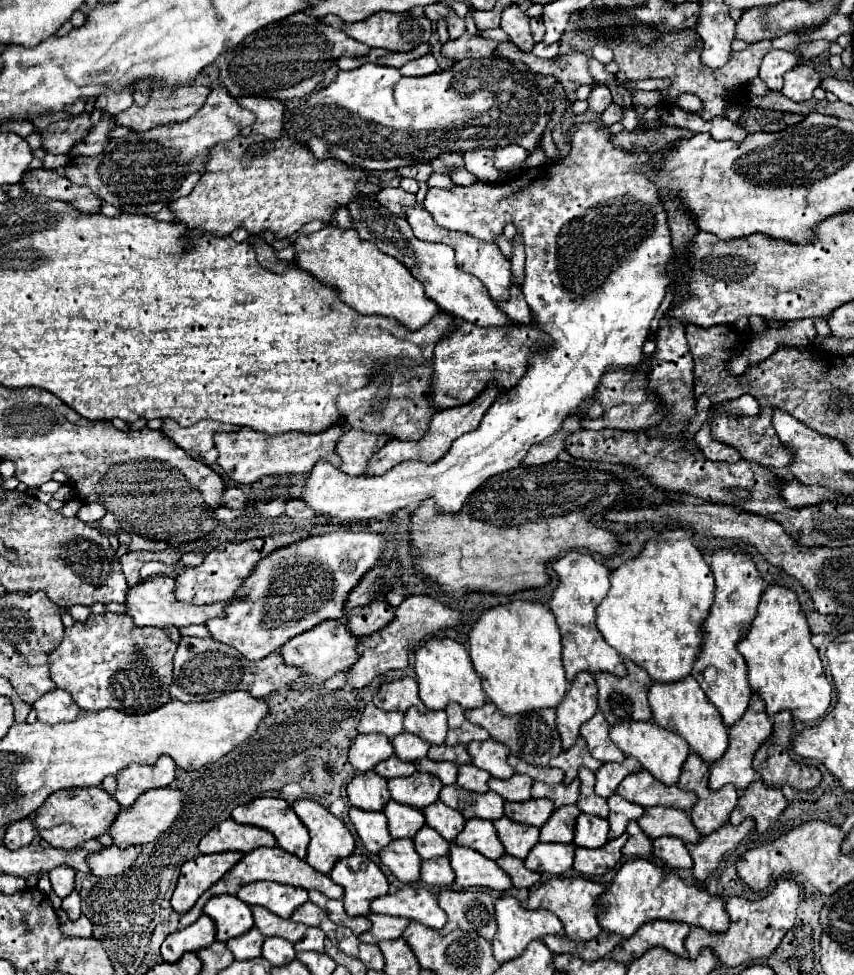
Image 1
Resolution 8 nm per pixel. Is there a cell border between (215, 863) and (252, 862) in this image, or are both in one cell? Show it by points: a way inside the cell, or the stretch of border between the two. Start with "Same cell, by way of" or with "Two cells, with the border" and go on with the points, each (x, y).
Two cells, with the border (181, 915), (185, 914), (196, 904), (198, 898), (216, 884), (220, 878), (223, 878), (226, 872), (232, 870), (243, 858), (243, 855)

